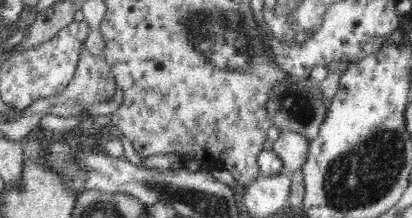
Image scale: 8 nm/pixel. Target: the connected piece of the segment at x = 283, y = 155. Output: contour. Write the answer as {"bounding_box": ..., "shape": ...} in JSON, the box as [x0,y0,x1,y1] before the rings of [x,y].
{"bounding_box":[273,130,308,173],"shape":[[[285,130],[279,133],[279,137],[273,141],[273,151],[282,159],[284,173],[294,173],[301,170],[306,161],[308,145],[305,136],[299,134],[299,131]]]}

